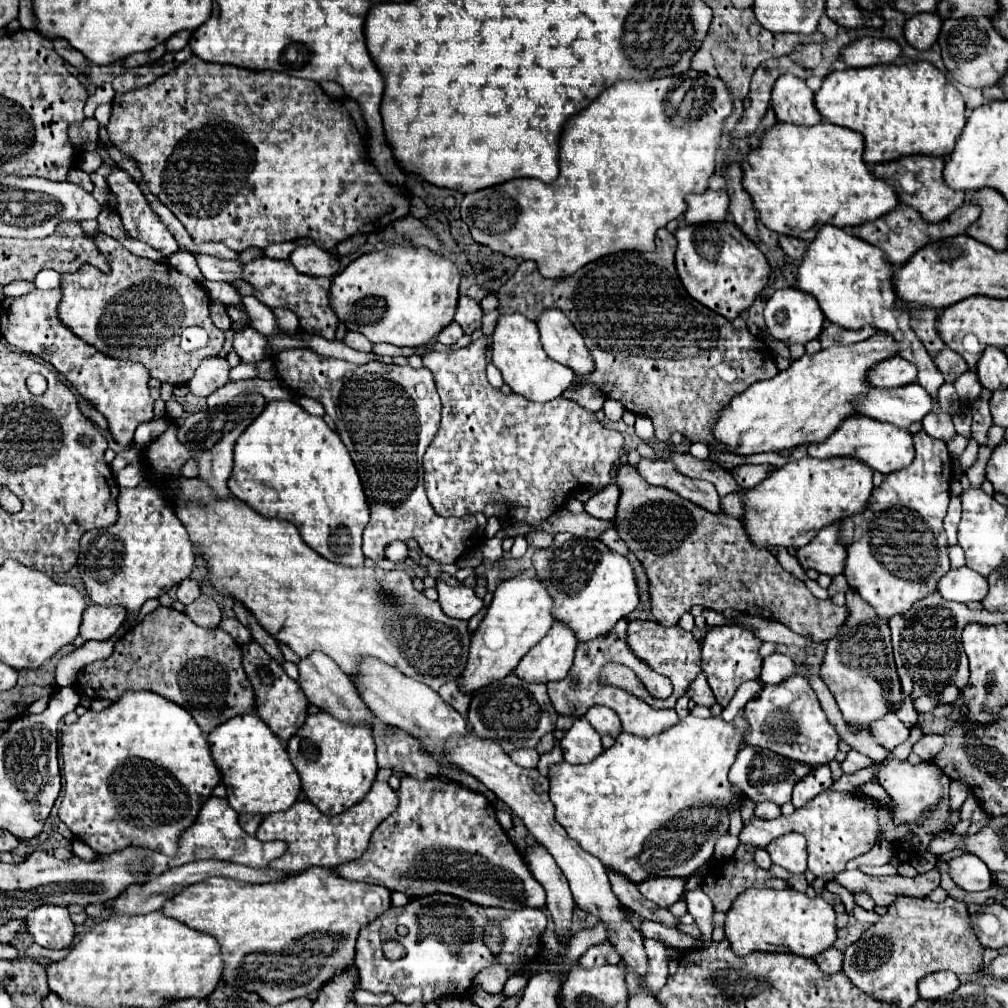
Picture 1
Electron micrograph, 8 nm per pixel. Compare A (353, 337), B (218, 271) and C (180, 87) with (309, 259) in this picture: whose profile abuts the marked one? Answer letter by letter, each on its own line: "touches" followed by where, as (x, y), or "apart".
A: apart
B: apart
C: touches (321, 246)

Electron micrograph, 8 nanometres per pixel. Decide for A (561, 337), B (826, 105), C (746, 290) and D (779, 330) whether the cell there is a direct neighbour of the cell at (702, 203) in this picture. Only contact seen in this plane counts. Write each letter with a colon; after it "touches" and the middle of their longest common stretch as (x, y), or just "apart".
A: apart
B: apart
C: touches (704, 222)
D: apart

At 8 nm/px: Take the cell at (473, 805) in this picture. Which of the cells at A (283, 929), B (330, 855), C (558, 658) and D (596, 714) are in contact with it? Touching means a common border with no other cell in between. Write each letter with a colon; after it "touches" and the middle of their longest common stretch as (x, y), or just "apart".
A: touches (362, 881)
B: touches (373, 832)
C: apart
D: apart

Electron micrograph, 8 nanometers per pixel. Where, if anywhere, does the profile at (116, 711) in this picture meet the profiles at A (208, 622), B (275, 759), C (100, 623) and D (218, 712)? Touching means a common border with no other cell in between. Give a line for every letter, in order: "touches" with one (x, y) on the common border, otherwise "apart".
A: apart
B: touches (214, 759)
C: apart
D: touches (170, 700)

